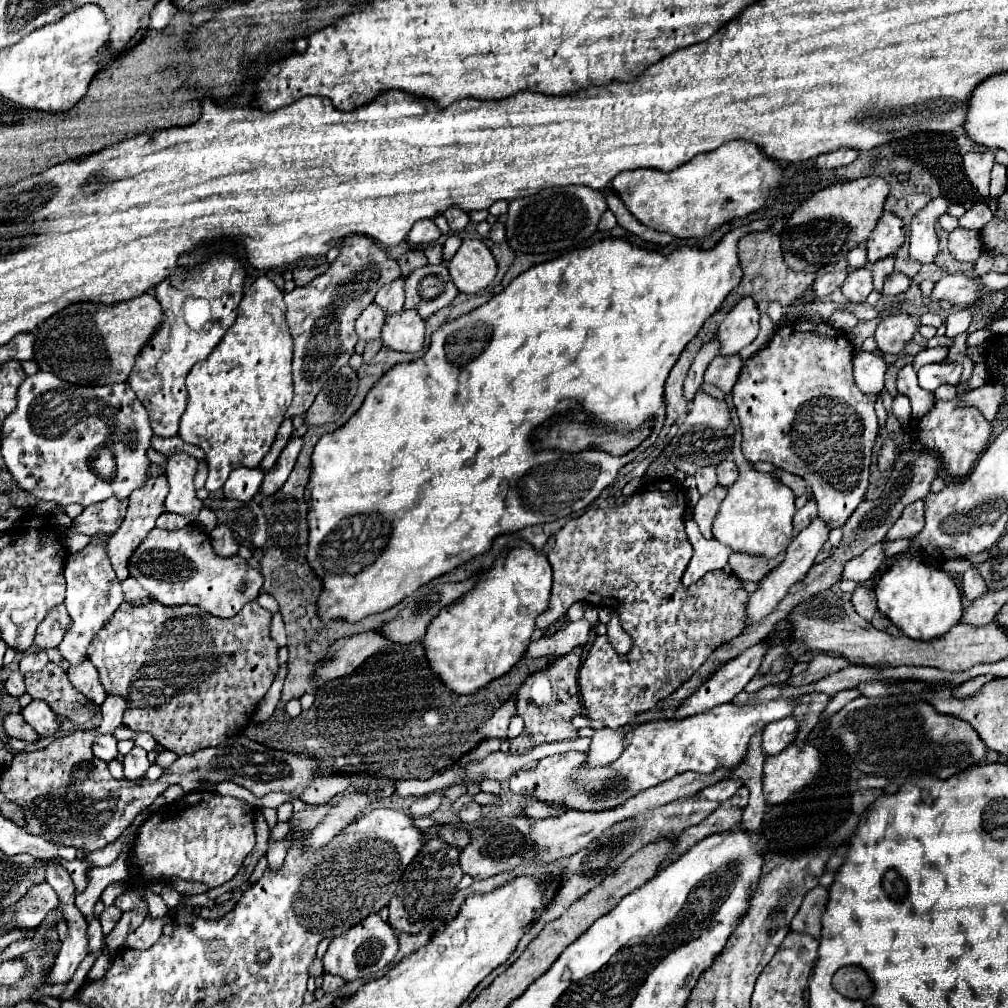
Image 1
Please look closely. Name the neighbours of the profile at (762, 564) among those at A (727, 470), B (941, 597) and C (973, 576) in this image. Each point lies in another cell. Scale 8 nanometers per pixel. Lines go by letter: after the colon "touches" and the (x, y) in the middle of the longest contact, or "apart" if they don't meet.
A: apart
B: apart
C: apart

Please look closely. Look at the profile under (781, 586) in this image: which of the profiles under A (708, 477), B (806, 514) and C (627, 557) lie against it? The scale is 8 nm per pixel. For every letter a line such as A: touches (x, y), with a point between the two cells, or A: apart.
A: apart
B: touches (805, 527)
C: touches (746, 610)

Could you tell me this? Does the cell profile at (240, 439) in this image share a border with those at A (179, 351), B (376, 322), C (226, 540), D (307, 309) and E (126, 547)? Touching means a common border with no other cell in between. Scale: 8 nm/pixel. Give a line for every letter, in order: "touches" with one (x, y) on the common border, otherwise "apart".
A: touches (204, 360)
B: apart
C: apart
D: touches (292, 353)
E: apart

